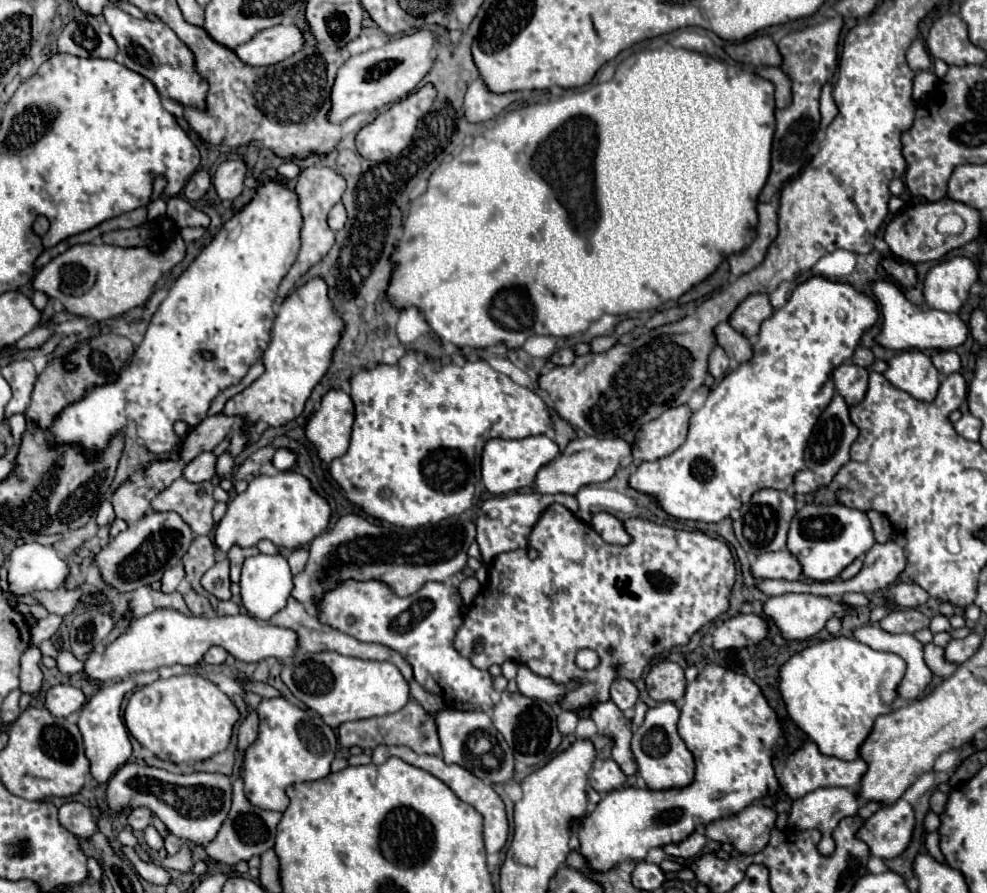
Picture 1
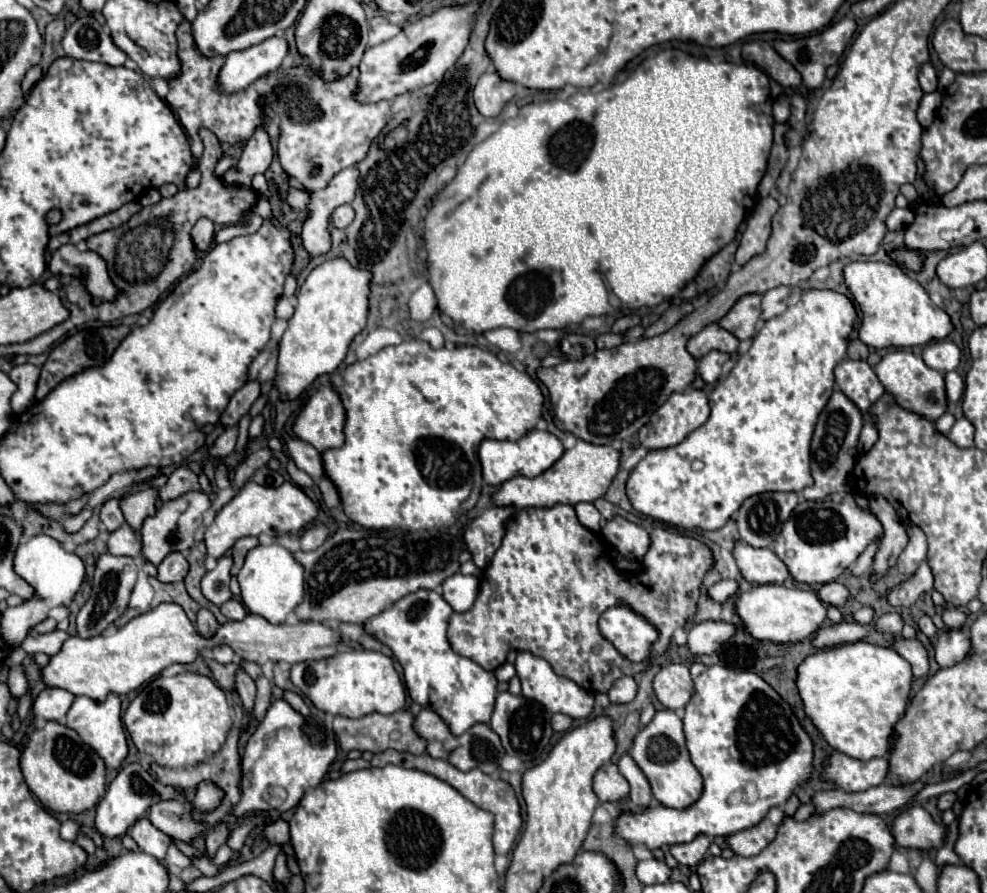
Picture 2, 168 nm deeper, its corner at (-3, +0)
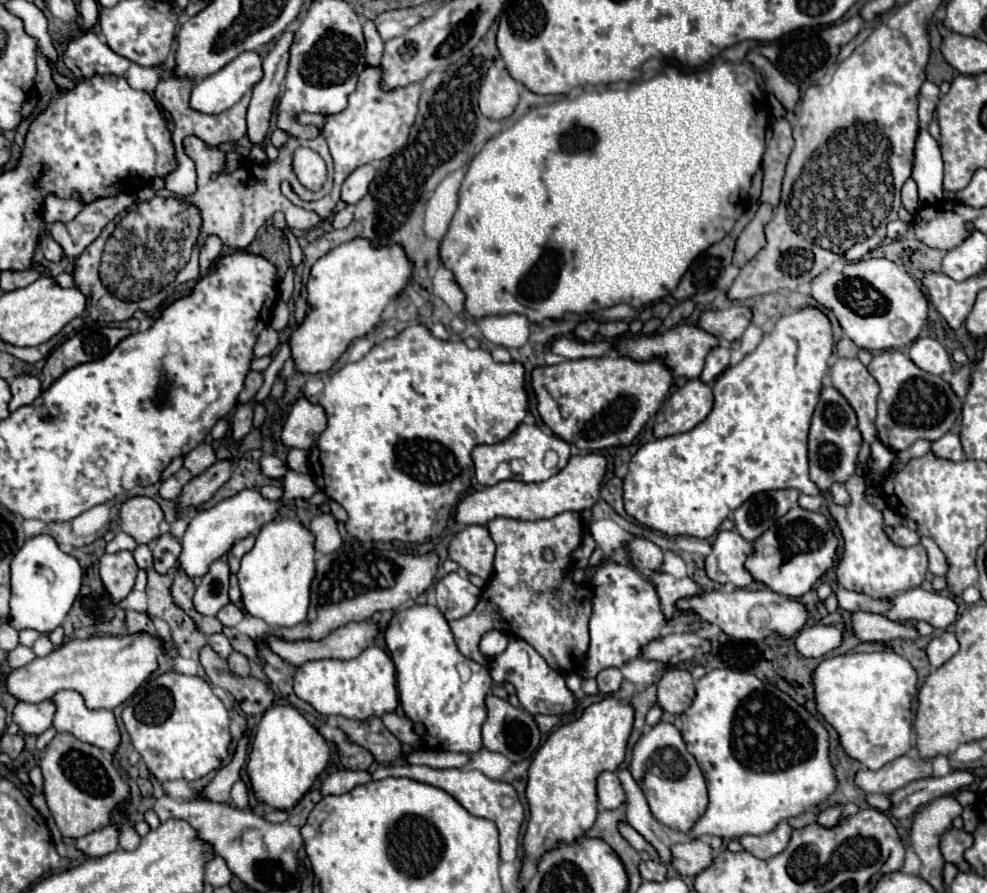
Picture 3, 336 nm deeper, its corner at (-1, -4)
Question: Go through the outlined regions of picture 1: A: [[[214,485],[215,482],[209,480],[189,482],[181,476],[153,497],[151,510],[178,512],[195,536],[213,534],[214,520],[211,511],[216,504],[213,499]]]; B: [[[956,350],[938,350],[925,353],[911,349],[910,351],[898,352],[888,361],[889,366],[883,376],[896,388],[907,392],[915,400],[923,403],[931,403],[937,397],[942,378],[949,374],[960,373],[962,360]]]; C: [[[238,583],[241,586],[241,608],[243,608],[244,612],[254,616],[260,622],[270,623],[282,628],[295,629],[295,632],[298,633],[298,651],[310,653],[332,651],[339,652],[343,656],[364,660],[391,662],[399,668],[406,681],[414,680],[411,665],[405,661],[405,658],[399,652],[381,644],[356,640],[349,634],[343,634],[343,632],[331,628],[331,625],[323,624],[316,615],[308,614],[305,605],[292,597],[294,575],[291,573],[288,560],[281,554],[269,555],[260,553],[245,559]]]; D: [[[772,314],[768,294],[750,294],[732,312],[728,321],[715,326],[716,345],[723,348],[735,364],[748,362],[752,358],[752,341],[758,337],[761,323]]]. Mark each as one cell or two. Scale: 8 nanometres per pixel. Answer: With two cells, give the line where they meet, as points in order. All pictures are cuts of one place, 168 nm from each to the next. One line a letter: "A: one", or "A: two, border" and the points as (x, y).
A: one
B: two, border (929, 353), (929, 359), (941, 378)
C: two, border (291, 596), (286, 601), (285, 606), (268, 622)
D: two, border (728, 320), (737, 331), (752, 340)

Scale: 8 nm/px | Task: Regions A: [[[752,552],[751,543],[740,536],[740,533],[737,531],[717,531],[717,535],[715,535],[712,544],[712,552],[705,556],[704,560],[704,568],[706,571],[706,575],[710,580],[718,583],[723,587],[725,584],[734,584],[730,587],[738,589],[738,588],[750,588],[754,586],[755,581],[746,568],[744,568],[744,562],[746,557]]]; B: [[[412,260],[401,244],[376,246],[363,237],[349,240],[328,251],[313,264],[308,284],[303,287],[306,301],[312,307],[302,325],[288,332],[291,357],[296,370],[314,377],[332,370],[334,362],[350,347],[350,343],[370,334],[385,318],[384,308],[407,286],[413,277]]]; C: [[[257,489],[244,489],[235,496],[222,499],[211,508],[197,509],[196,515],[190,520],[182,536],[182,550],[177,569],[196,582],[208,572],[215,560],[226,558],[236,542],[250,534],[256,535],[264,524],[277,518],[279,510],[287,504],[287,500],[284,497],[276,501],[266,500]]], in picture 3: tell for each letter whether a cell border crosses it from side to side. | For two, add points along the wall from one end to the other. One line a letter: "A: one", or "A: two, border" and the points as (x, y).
A: one
B: one
C: one

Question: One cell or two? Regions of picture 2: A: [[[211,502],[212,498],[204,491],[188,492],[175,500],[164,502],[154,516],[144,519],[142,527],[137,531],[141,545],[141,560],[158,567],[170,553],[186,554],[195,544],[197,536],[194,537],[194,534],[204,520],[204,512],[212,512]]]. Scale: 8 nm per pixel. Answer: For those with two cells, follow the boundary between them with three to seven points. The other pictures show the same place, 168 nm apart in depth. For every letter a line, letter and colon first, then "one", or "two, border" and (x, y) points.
A: one

